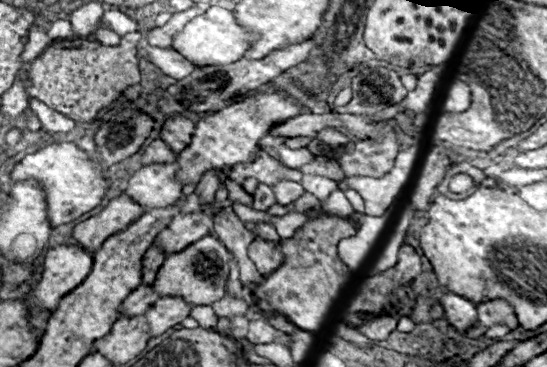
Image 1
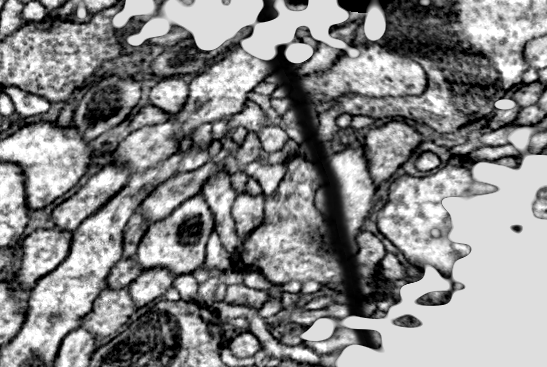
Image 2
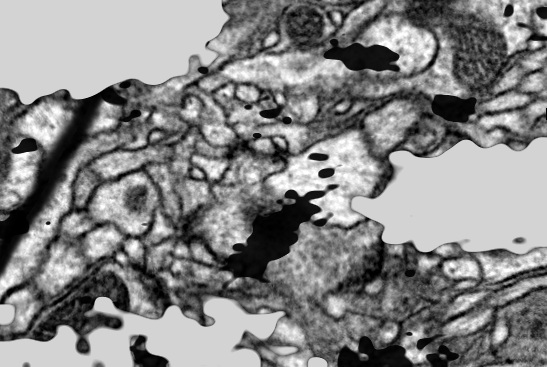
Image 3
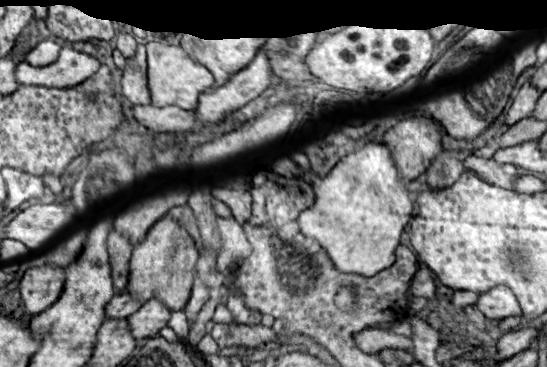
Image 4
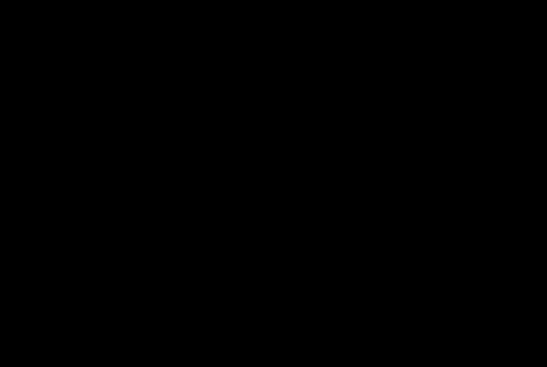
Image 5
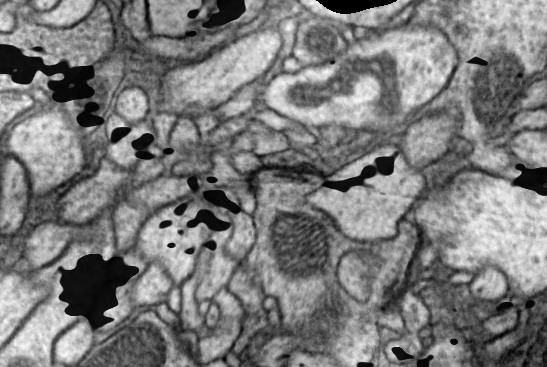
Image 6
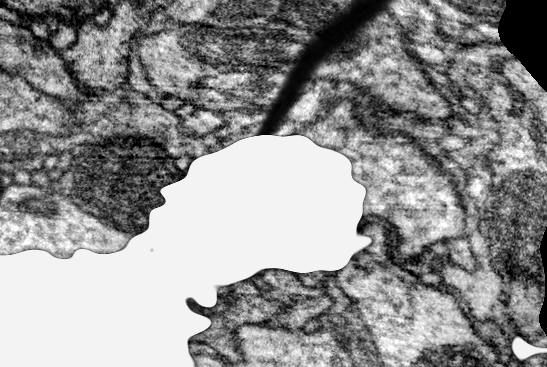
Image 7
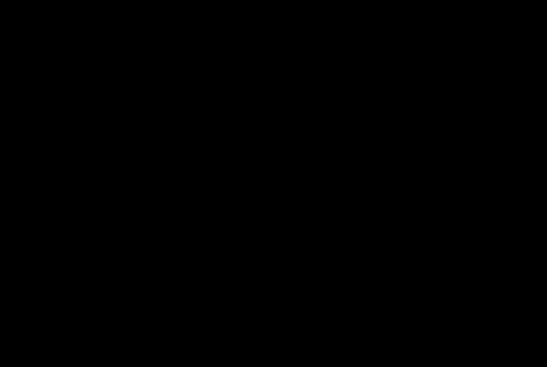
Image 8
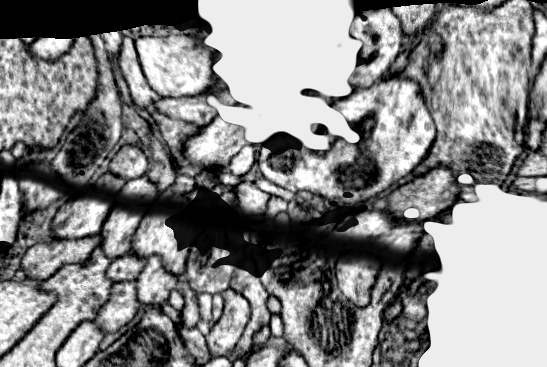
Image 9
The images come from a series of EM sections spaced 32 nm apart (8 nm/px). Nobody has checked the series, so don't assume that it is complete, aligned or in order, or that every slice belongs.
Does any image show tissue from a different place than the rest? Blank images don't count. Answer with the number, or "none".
7

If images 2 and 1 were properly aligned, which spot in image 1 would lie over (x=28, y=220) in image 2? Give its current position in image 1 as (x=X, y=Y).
(x=53, y=233)

